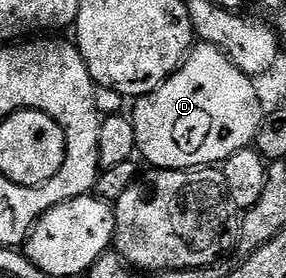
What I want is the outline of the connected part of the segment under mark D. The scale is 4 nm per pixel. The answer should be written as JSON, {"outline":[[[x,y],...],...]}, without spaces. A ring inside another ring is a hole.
{"outline":[[[199,42],[192,45],[191,52],[184,58],[182,66],[170,78],[166,78],[152,94],[146,94],[143,98],[138,99],[134,103],[135,111],[130,111],[129,117],[137,132],[137,150],[141,158],[143,154],[144,160],[149,164],[148,167],[156,170],[194,170],[197,166],[222,164],[227,161],[229,156],[233,156],[233,152],[248,149],[254,143],[255,133],[259,131],[259,125],[265,113],[263,102],[259,99],[259,94],[251,82],[254,82],[252,75],[247,74],[241,68],[237,68],[237,64],[231,62],[231,57],[224,50],[219,50],[218,47],[209,42]]]}

